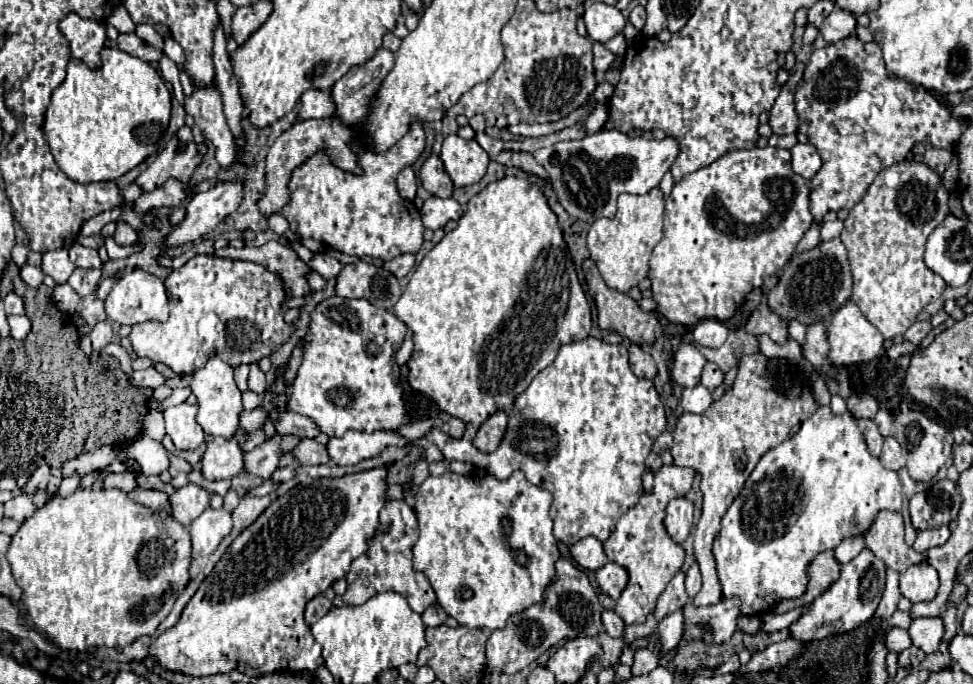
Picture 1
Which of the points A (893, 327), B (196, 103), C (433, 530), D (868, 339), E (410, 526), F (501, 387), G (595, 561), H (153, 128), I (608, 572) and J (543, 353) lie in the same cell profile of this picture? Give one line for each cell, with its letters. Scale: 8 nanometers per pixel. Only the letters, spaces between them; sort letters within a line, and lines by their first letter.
A
B
C
D
E
F J
G
H
I

